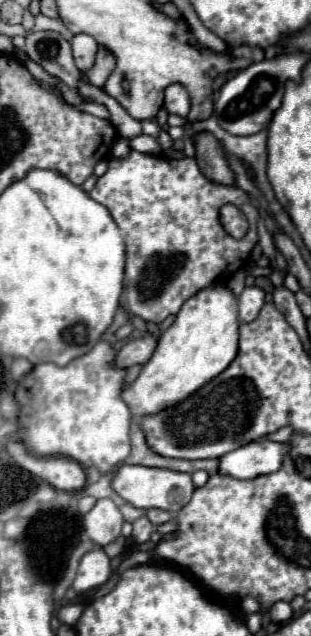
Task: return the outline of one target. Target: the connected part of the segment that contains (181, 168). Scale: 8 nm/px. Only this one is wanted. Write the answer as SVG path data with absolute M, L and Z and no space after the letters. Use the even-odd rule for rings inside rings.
M131 150L123 158L109 158L109 168L107 172L97 180L95 188L89 192L89 196L103 204L119 230L123 232L125 238L125 280L123 280L123 294L121 294L121 306L135 316L141 316L145 322L161 324L167 316L177 314L183 306L183 302L191 296L195 296L199 290L209 288L213 282L231 276L243 264L247 262L253 246L257 244L257 220L259 212L251 204L247 192L241 188L231 188L231 186L221 186L209 182L195 158L179 158L179 160L165 160L165 158L155 158L153 154L143 154L137 150ZM223 204L235 204L247 218L249 222L249 232L241 238L235 240L231 238L221 222L219 222L219 208Z

